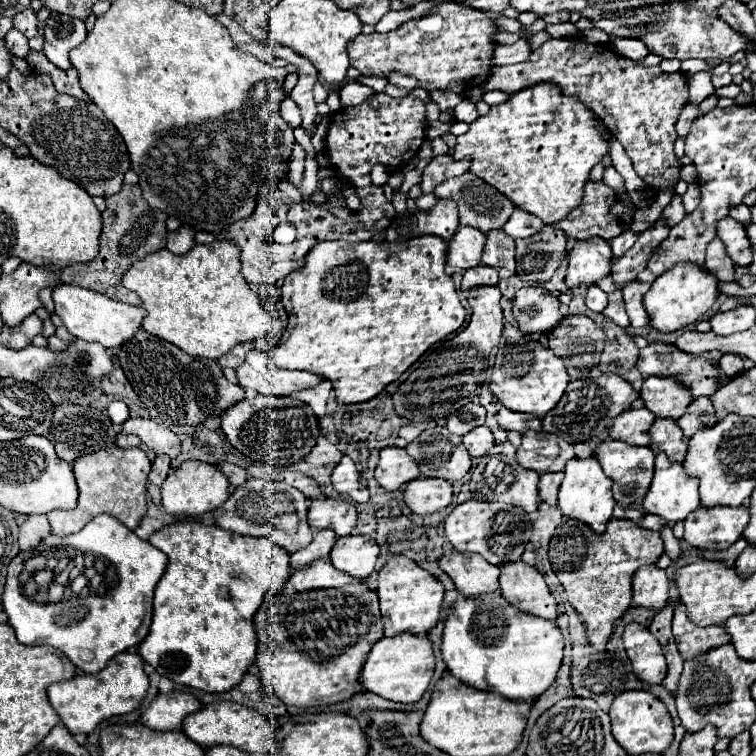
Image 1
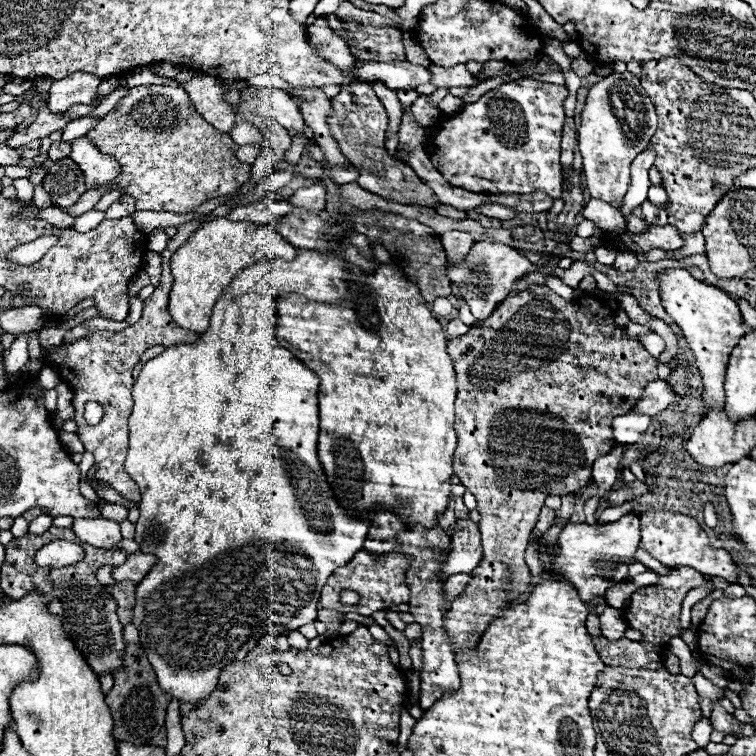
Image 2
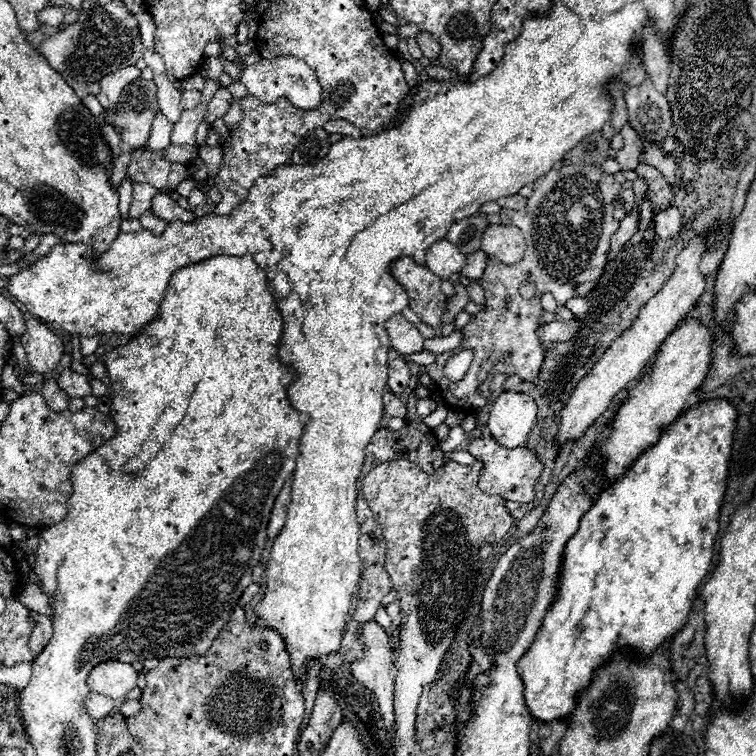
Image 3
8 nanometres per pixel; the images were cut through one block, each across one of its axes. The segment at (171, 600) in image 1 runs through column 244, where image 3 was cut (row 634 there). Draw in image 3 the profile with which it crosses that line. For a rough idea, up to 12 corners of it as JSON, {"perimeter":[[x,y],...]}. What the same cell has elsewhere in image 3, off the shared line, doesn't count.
{"perimeter":[[696,404],[600,492],[518,662],[566,720],[710,570],[738,412]]}

